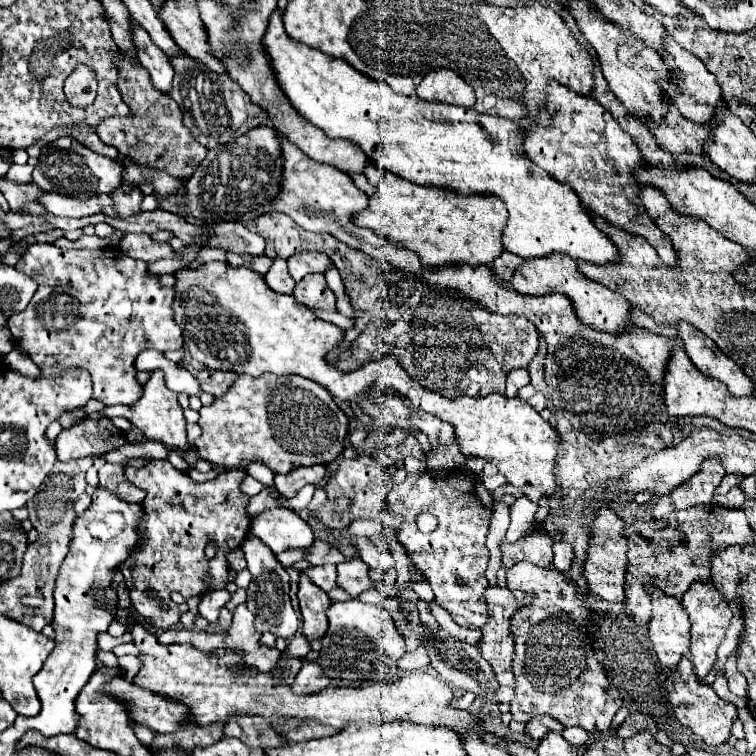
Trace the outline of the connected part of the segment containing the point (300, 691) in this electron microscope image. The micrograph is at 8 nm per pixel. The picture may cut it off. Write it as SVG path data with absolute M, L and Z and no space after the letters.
M302 662L302 670L294 678L292 692L298 696L308 696L308 694L320 692L328 684L330 680L326 678L326 674L322 674L320 666L314 666L314 662Z

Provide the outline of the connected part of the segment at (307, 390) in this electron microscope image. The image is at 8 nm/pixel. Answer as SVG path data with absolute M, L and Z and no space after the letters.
M262 374L258 378L238 376L224 396L200 408L198 426L202 434L194 442L200 458L224 468L246 468L250 462L262 462L274 474L288 474L294 466L336 460L344 450L348 416L338 408L332 394L316 382Z

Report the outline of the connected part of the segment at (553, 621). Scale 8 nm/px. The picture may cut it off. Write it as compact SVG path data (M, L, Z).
M518 562L506 576L512 590L534 594L510 620L510 632L514 636L512 672L516 678L516 700L510 702L512 718L526 724L532 716L548 714L562 726L578 726L592 736L606 732L622 706L622 694L610 684L602 664L592 658L588 660L592 648L584 622L592 612L586 608L584 596L554 568Z

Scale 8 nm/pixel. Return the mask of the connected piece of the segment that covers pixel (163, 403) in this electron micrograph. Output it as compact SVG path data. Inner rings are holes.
M156 370L150 376L150 380L144 384L144 394L142 394L142 398L138 402L134 402L130 406L116 406L116 408L106 406L100 414L106 416L106 418L124 416L138 430L142 430L146 438L162 442L168 448L174 448L174 450L180 450L180 452L188 452L192 448L192 444L186 438L186 420L184 420L184 414L182 414L182 406L178 404L178 394L166 388L164 372L160 372L160 370Z

